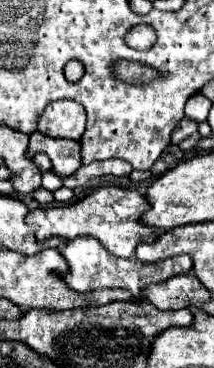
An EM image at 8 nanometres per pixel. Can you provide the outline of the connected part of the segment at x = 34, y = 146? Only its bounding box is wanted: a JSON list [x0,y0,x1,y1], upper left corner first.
[29,132,45,156]

